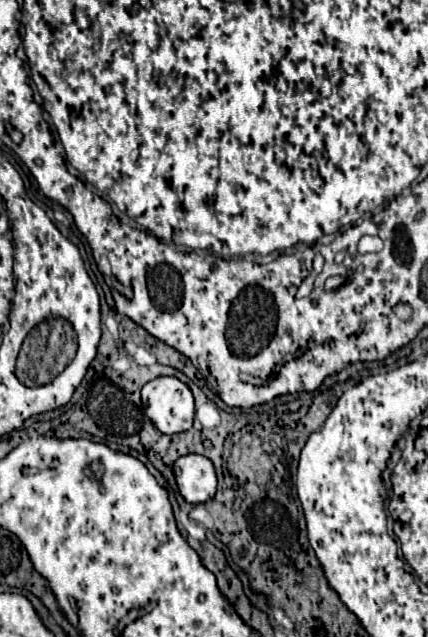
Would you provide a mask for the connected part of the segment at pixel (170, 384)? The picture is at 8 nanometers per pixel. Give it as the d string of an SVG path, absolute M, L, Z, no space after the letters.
M159 376L141 390L143 410L163 434L189 430L195 416L193 394L189 386L173 376Z

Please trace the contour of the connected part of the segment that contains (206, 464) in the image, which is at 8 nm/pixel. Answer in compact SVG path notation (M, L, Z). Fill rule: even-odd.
M185 454L175 462L173 472L177 486L187 502L201 504L215 496L217 476L215 466L207 456Z

